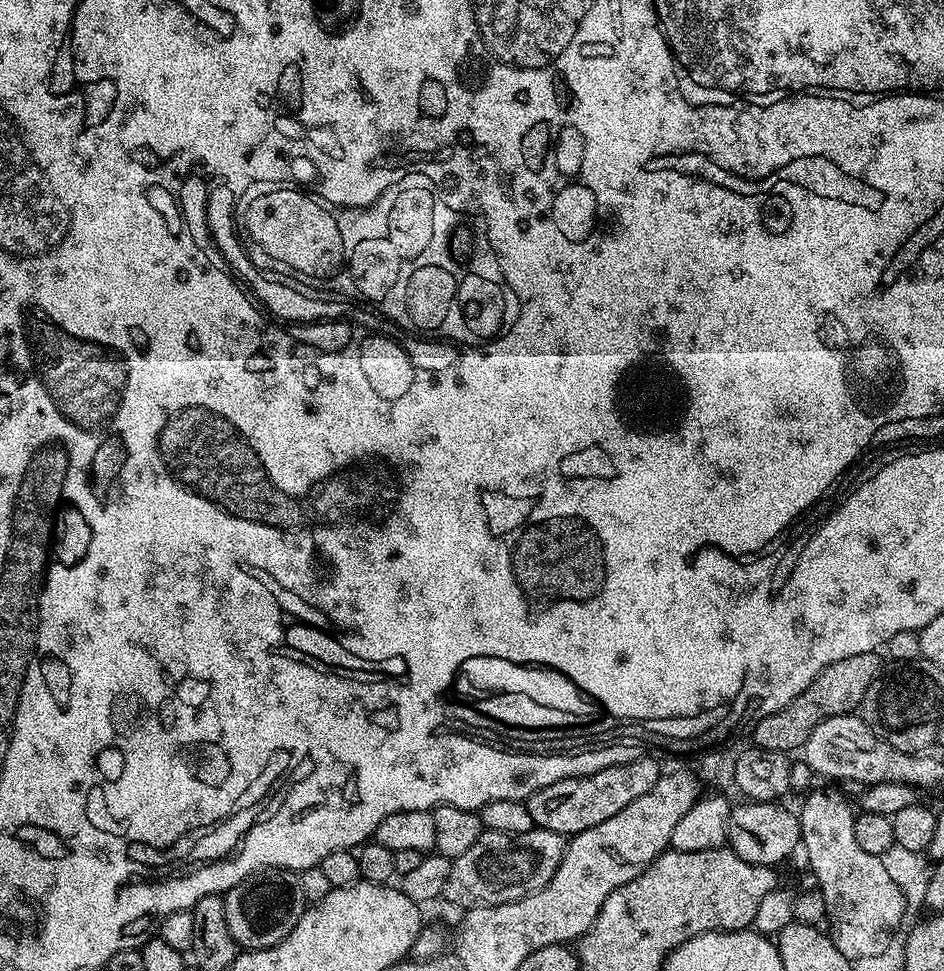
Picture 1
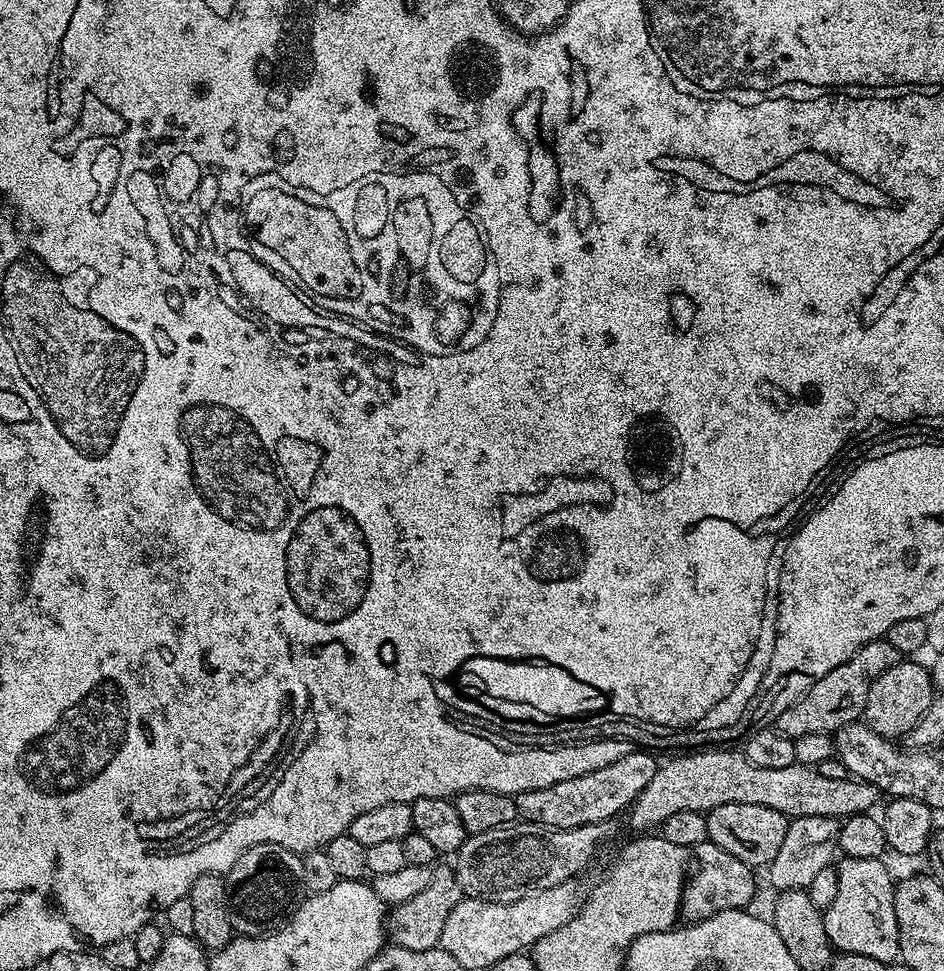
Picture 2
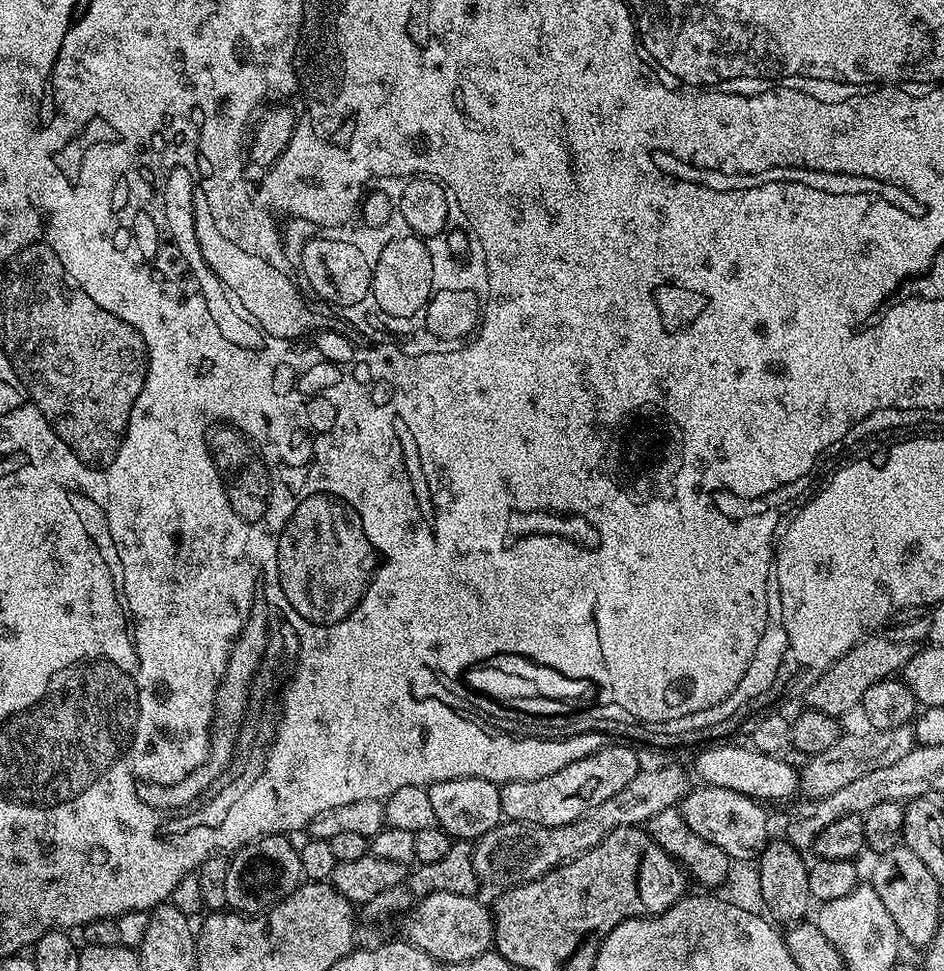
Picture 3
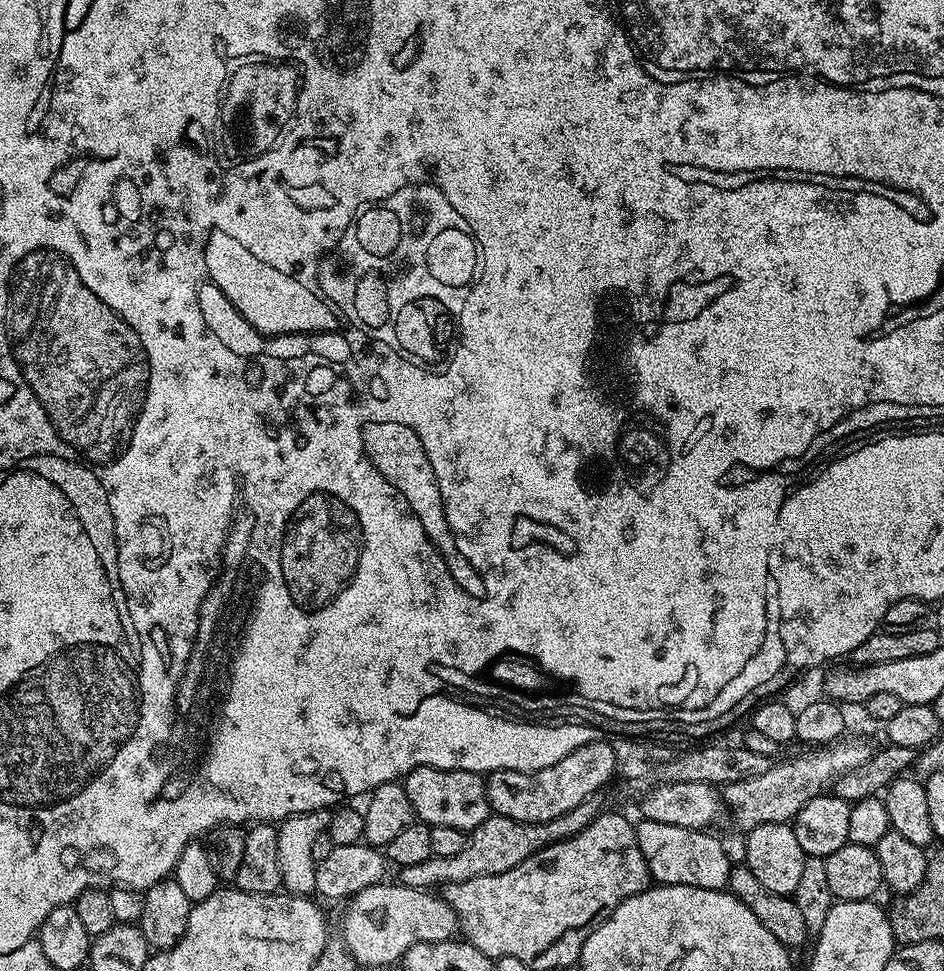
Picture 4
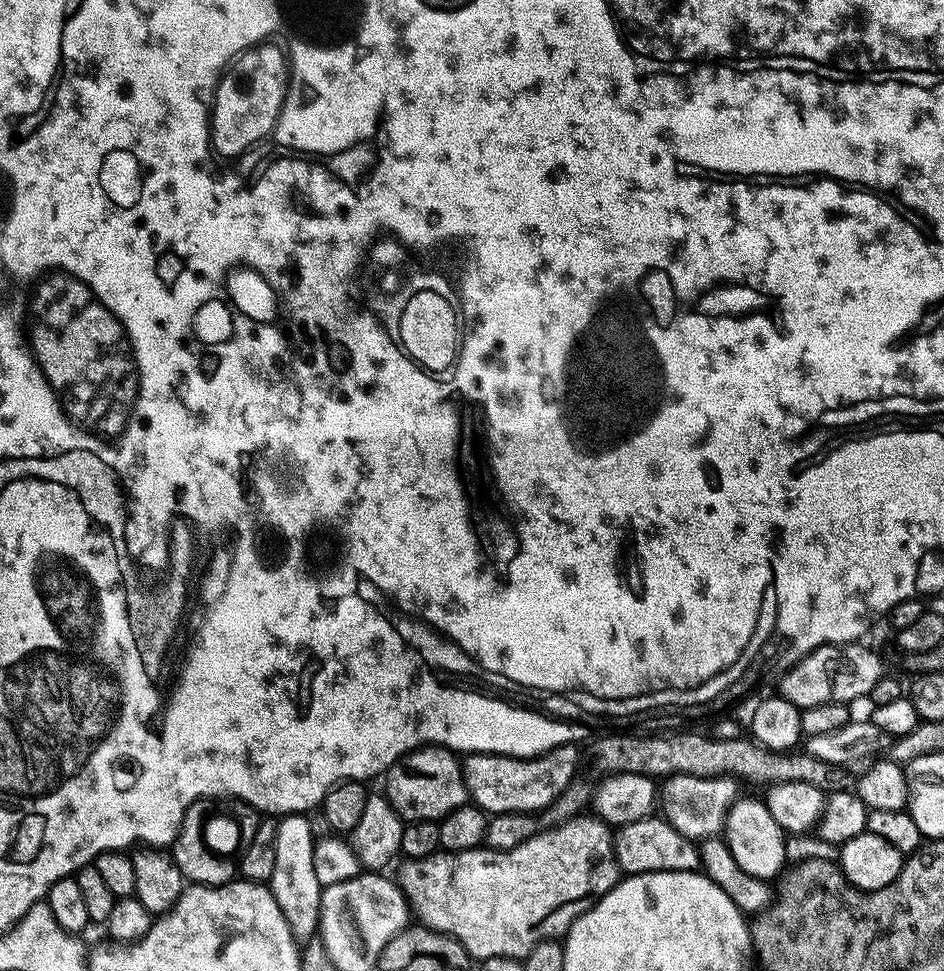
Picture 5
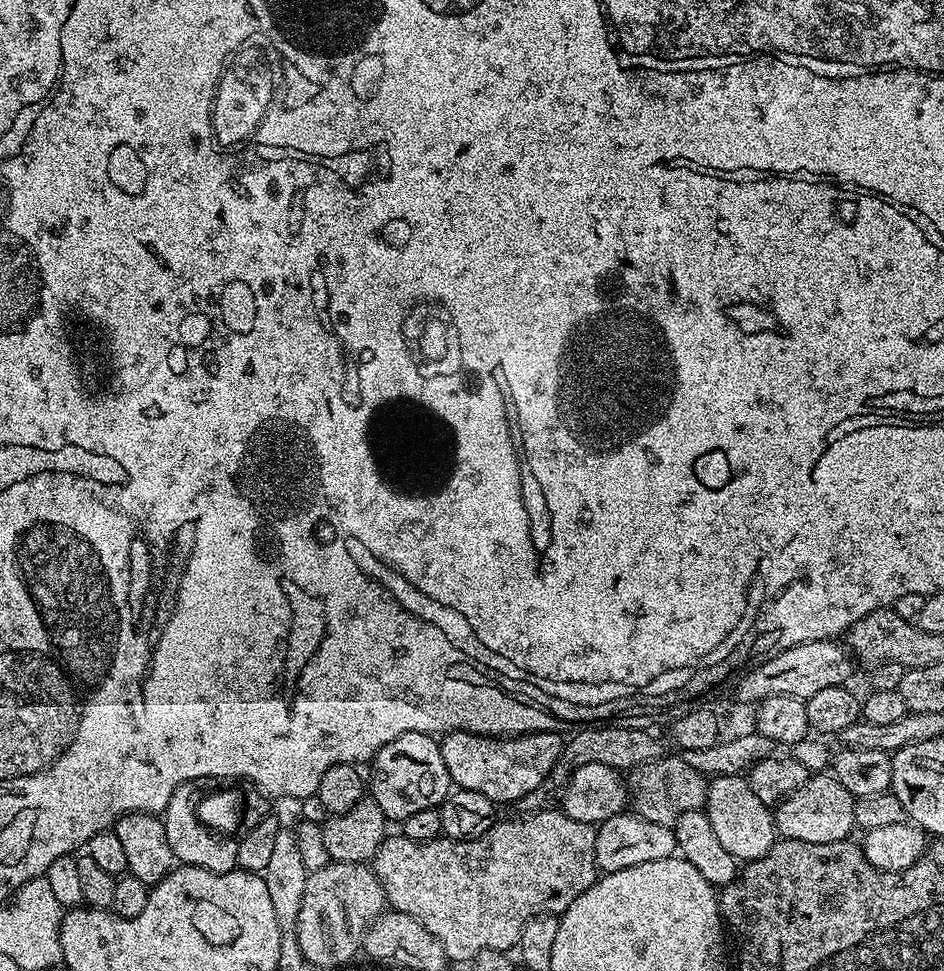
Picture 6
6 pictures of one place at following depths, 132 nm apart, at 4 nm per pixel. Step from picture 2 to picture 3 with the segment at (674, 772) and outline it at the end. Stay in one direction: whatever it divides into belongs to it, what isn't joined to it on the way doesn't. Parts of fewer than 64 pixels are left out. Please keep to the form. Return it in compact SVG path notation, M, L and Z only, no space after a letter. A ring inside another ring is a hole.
M725 743L721 746L708 746L696 760L696 770L705 785L722 786L726 790L734 790L738 794L746 794L753 799L784 800L798 790L798 772L791 768L781 757L767 752L758 752L755 747L735 748Z

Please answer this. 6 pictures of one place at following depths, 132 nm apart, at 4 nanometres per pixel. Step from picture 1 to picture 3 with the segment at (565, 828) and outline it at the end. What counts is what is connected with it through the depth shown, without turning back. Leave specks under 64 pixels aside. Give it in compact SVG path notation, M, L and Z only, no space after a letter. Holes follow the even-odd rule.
M627 744L610 745L600 751L570 762L564 769L537 780L515 780L499 785L500 814L505 821L538 826L562 826L582 818L594 806L614 798L630 778L642 770L642 763L636 757L637 749Z

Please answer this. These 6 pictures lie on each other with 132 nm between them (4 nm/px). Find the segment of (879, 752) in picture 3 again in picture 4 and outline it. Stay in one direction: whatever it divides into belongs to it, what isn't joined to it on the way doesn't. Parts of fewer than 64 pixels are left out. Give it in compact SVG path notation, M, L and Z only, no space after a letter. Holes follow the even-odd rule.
M841 738L833 744L823 745L819 750L808 750L805 756L792 756L789 760L773 763L766 774L758 778L746 778L742 782L723 785L722 800L736 815L744 830L751 830L763 824L787 824L795 820L798 810L810 802L810 798L823 796L842 774L858 770L862 762L872 757L874 748L864 740Z

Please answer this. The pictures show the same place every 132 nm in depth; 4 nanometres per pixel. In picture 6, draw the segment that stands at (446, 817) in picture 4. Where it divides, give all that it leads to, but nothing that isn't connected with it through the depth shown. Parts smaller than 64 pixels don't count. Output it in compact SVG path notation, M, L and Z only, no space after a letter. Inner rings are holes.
M411 732L386 742L370 761L370 799L378 802L382 814L389 821L403 822L418 810L439 808L453 787L446 762L442 758L440 740L426 732Z

